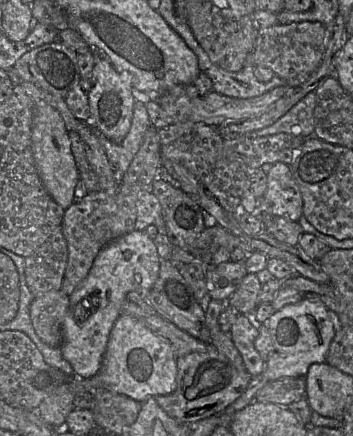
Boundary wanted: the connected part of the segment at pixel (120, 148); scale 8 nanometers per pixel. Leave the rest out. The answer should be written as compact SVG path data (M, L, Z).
M136 101L132 124L123 140L115 142L103 134L97 133L103 149L107 153L116 172L118 172L119 179L129 168L150 128L151 122L144 101Z

